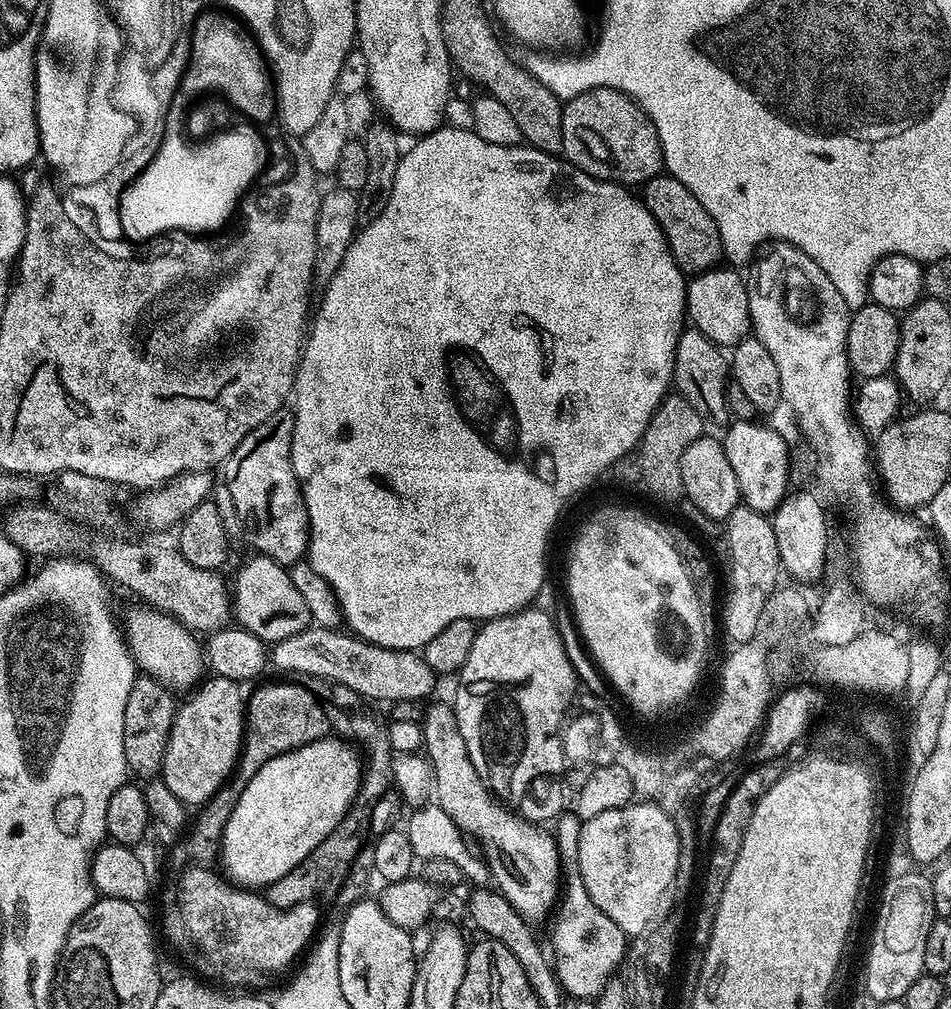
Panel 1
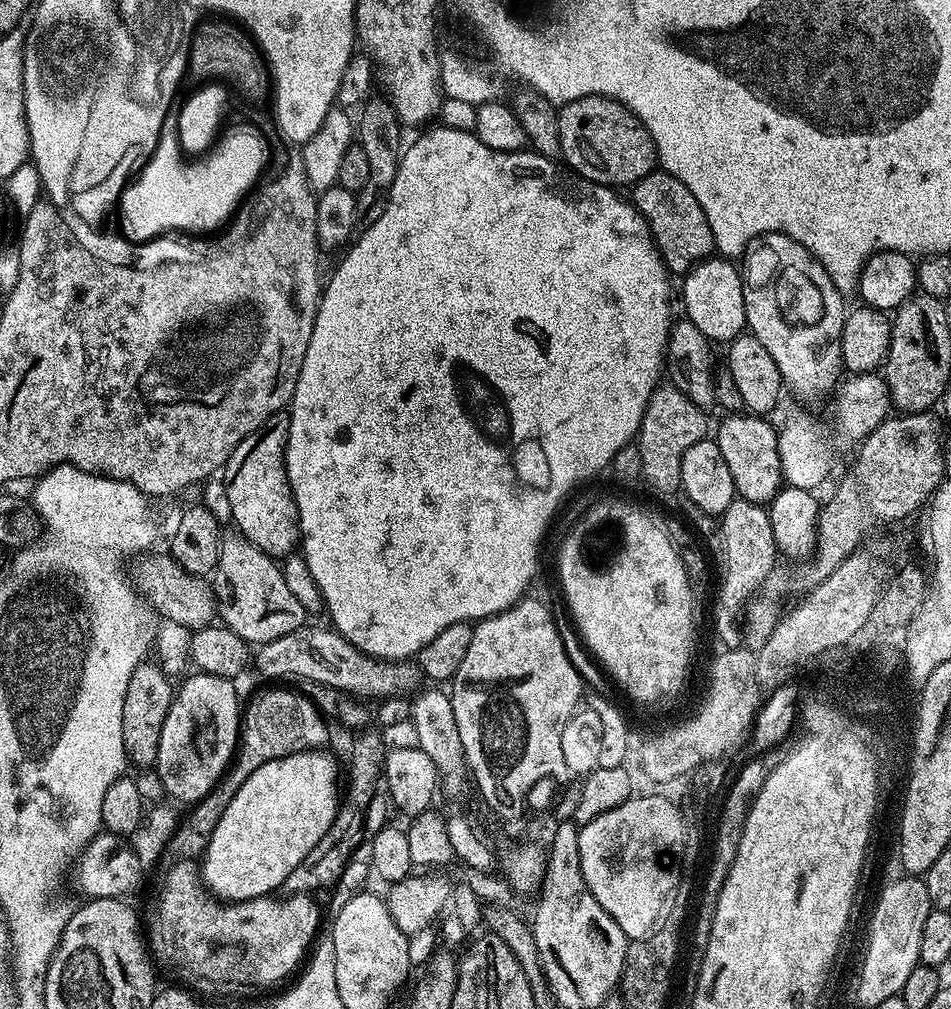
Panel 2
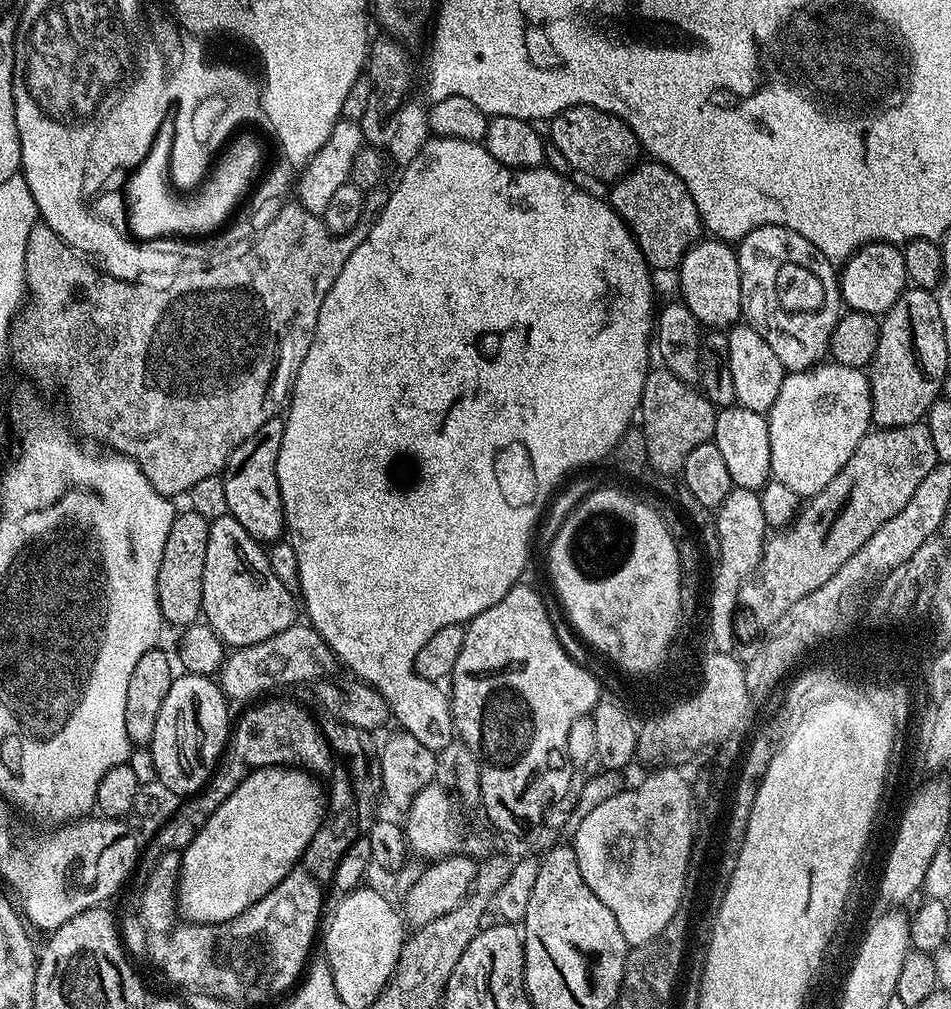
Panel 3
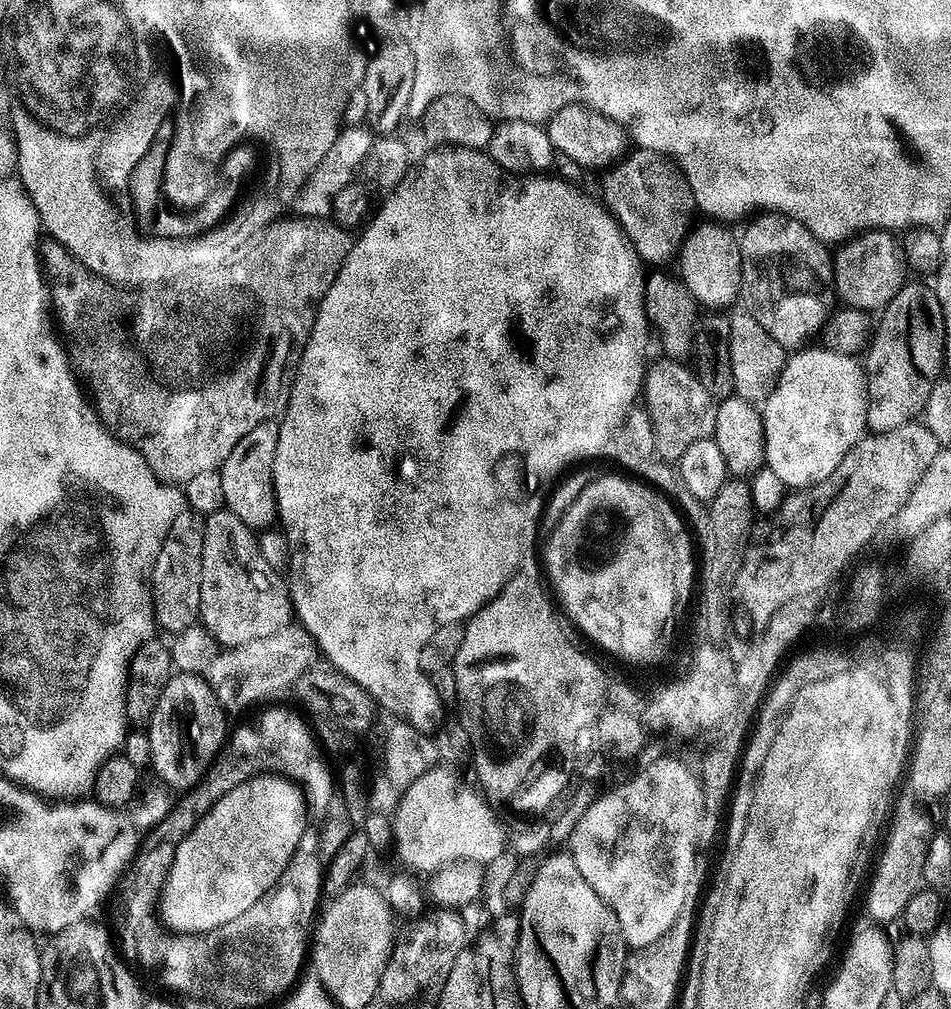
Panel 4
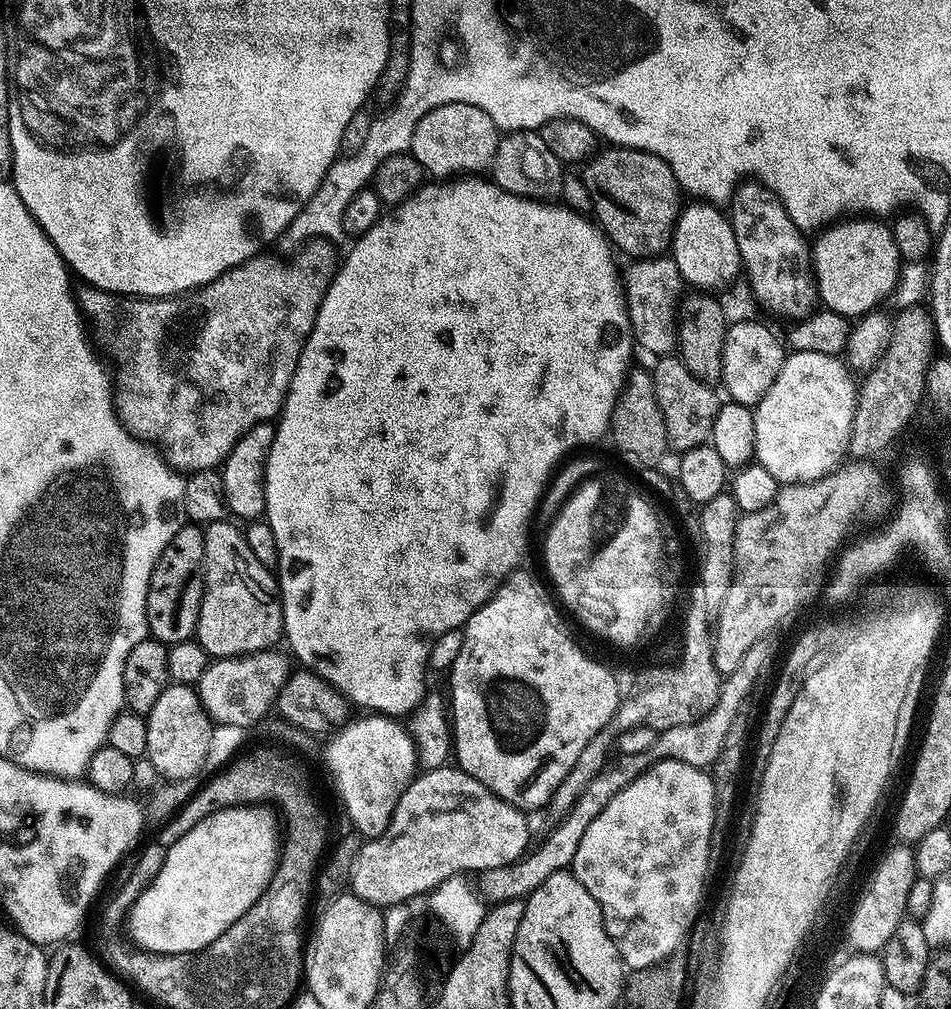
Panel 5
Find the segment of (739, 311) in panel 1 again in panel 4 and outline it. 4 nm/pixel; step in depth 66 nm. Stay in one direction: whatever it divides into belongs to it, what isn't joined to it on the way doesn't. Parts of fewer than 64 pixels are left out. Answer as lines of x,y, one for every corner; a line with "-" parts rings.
704,222
708,224
697,223
695,227
689,231
681,245
678,253
678,261
680,260
679,279
688,287
688,293
696,301
697,305
708,307
708,310
724,310
727,304
737,303
740,296
740,287
742,286
742,254
740,253
739,239
726,229
720,222

